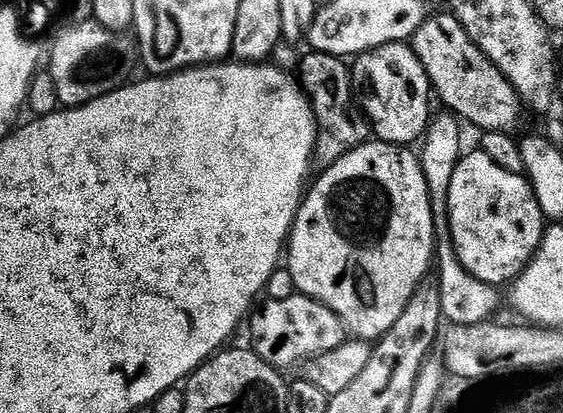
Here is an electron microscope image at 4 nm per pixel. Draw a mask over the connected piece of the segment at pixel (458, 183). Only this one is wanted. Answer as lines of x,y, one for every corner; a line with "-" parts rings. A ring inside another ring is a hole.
482,151
475,152
476,153
465,152
463,156
461,156
458,167
454,171
454,179
450,179
450,191
448,192
446,206
448,206
448,229
452,232
452,245
456,248
454,257
455,260
463,265
467,273
477,277
479,281
484,281
487,285
493,287
501,287
500,285
504,284
507,286
509,283
514,282
520,273
531,263
532,257
535,255
536,249
539,247
540,241
545,233
546,218
540,209
536,193
532,190
527,176
506,171
506,167
498,167
498,163
494,163
494,159
490,159
490,155
486,155

